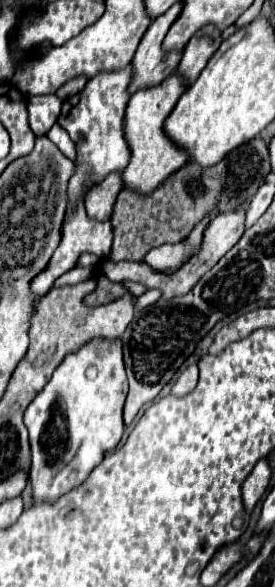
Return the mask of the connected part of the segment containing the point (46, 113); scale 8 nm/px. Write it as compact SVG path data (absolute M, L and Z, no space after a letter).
M45 95L45 97L29 97L29 127L33 129L35 137L45 135L57 121L59 109L61 109L61 99L55 95Z

